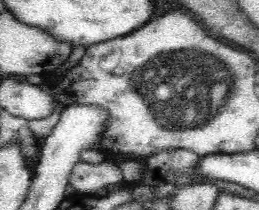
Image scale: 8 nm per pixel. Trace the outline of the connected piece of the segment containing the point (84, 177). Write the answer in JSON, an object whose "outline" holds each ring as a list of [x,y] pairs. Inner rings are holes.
{"outline":[[[80,161],[72,168],[69,177],[70,185],[80,194],[94,194],[102,187],[120,184],[122,181],[123,175],[120,168],[108,161],[97,165]]]}

